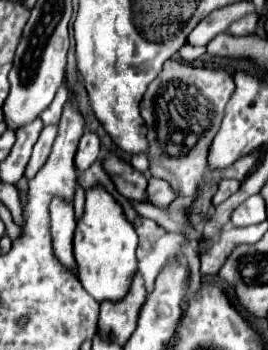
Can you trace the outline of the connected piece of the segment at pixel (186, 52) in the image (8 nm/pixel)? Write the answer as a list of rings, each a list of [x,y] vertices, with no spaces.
[[[185,44],[185,46],[179,50],[179,56],[181,56],[183,62],[191,64],[191,62],[195,62],[199,56],[203,56],[203,52],[205,52],[205,48],[193,48],[193,46],[187,46],[187,44]]]

